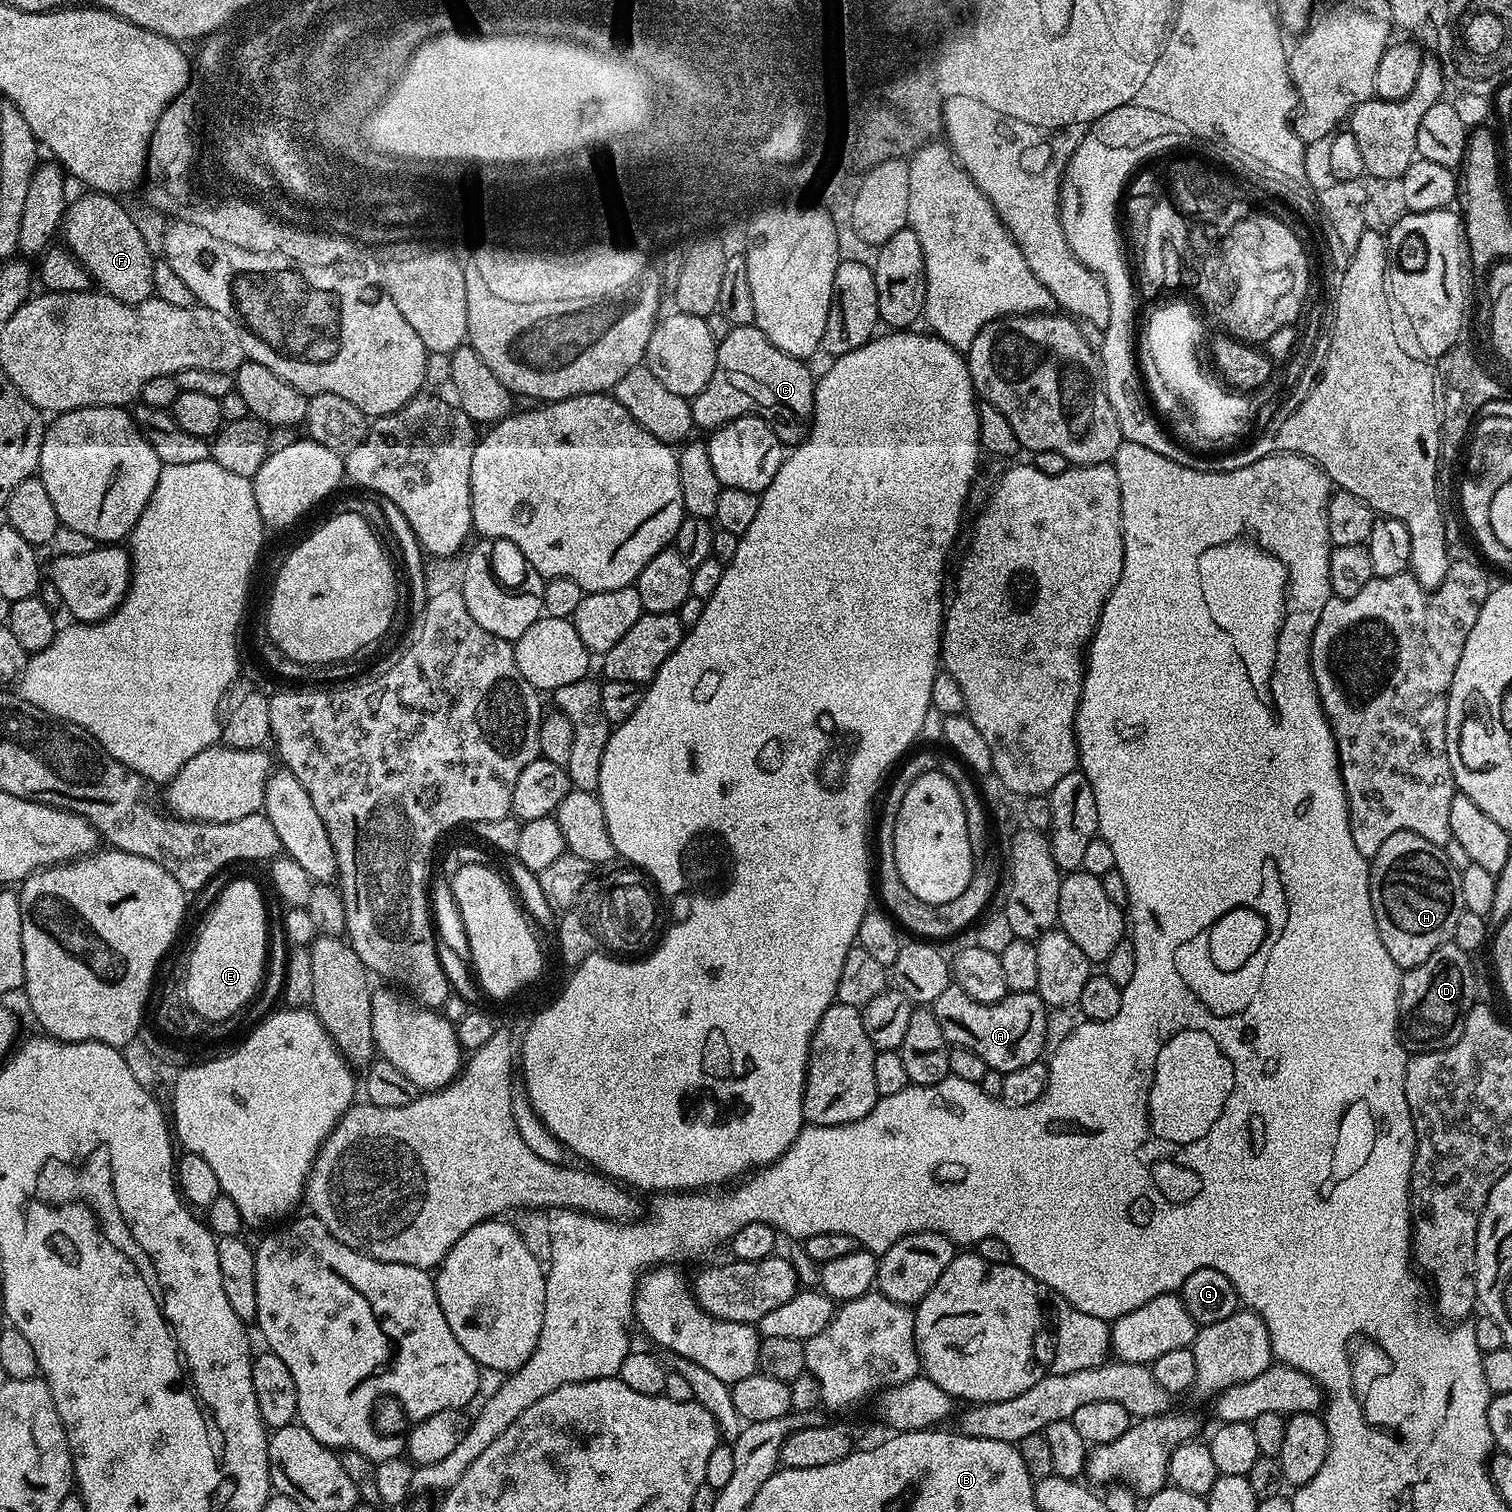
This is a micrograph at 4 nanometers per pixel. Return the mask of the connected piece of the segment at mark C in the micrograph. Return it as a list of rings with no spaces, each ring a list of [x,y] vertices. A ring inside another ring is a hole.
[[[752,324],[734,326],[726,338],[716,345],[716,365],[714,374],[710,374],[710,382],[696,396],[691,397],[692,423],[697,429],[715,430],[728,424],[739,416],[761,416],[774,430],[774,434],[785,446],[801,444],[808,434],[812,422],[812,407],[816,393],[816,380],[810,374],[807,363],[803,359],[778,350],[762,334],[762,330]]]

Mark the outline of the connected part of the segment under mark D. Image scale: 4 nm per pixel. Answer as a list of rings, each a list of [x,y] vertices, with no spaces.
[[[1446,943],[1426,962],[1407,969],[1400,978],[1400,1018],[1398,1021],[1402,1040],[1416,1052],[1446,1050],[1462,1038],[1466,1014],[1477,1003],[1476,976],[1472,973],[1469,953],[1458,950],[1454,943]]]

